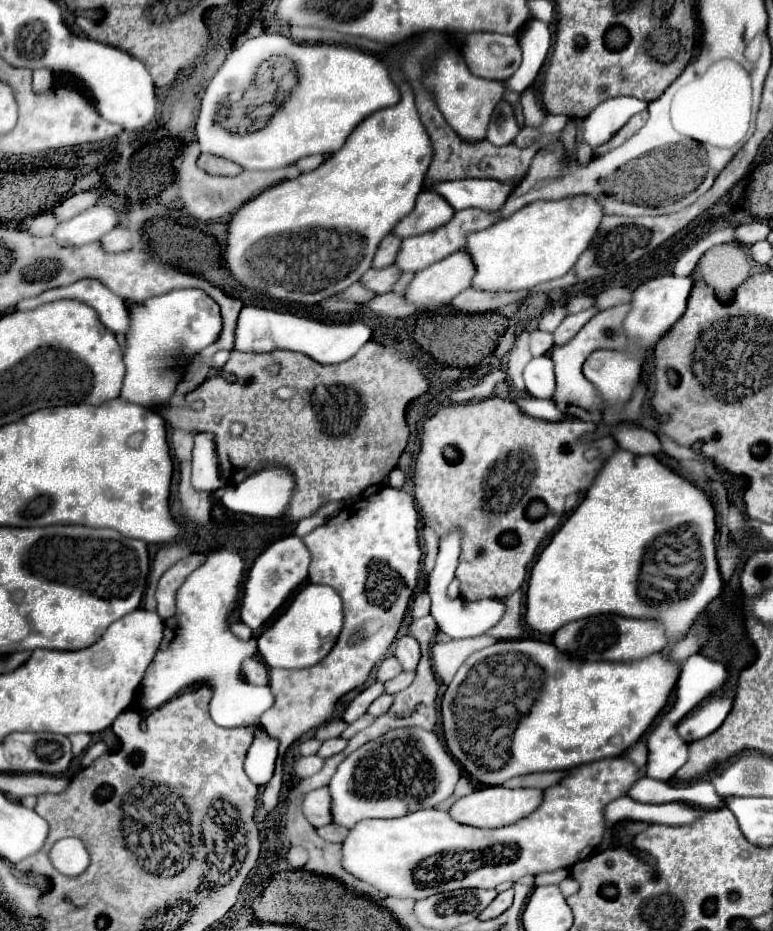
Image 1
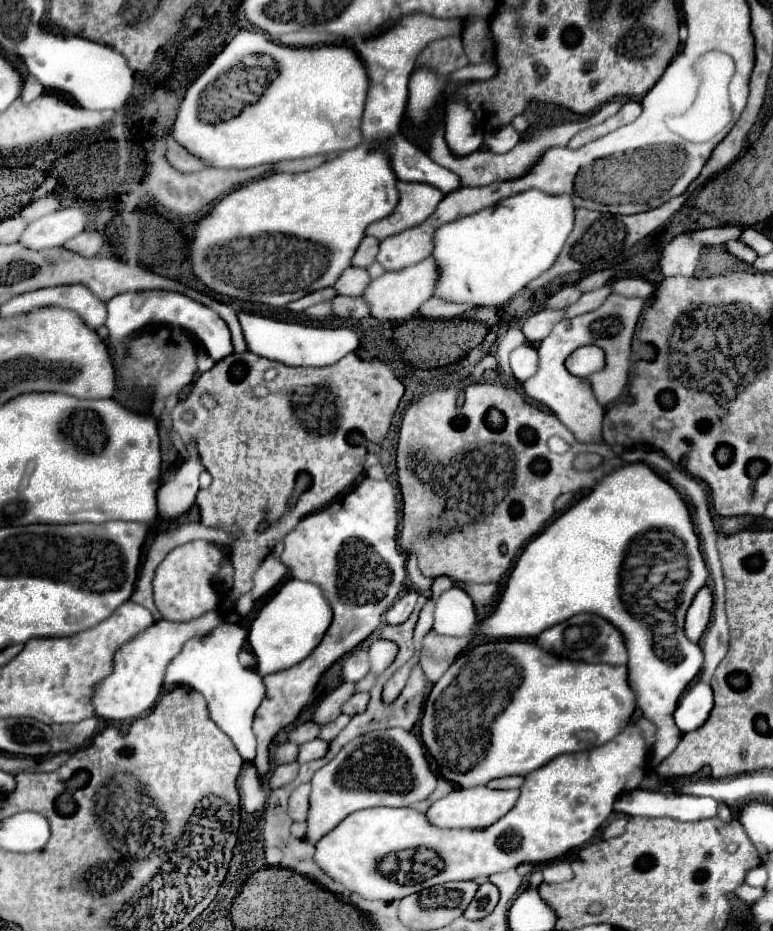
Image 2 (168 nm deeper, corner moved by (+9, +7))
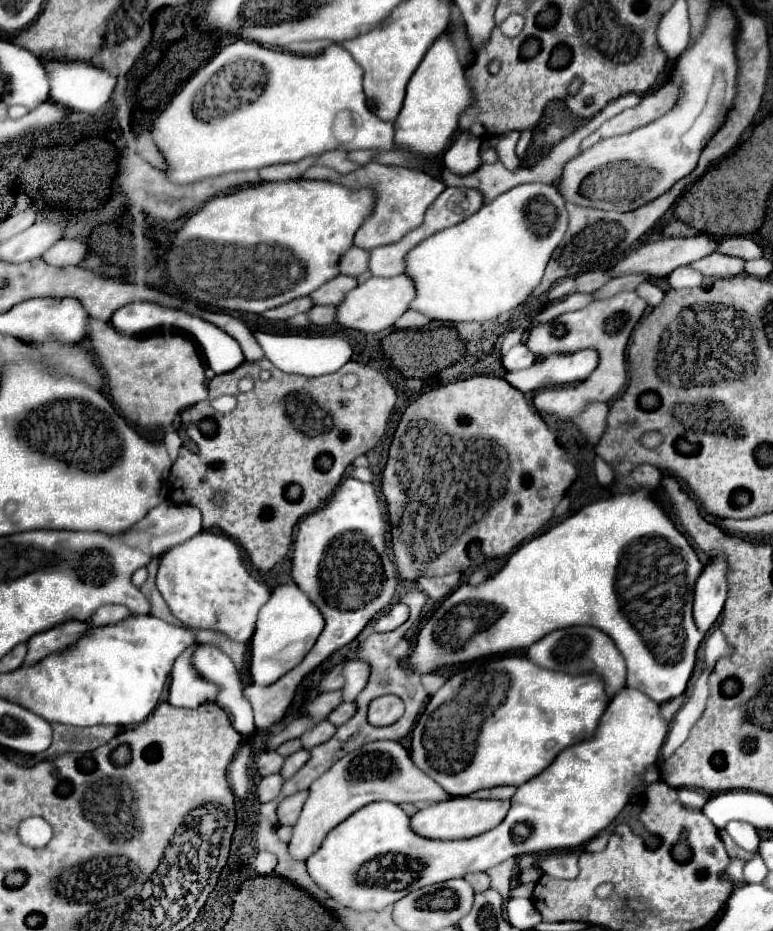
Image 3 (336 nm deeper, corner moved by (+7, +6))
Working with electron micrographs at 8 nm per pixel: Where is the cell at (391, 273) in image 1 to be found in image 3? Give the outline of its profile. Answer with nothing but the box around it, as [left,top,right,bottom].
[309,274,357,306]

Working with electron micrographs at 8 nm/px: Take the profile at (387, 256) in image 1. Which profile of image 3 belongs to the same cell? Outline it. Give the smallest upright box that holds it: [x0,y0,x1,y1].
[339,246,369,278]

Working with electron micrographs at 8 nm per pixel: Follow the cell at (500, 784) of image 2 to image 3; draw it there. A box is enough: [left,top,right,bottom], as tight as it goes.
[473,786,515,800]

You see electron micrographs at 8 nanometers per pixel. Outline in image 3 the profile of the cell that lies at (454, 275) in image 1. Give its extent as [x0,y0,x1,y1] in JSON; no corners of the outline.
[335,274,415,334]

